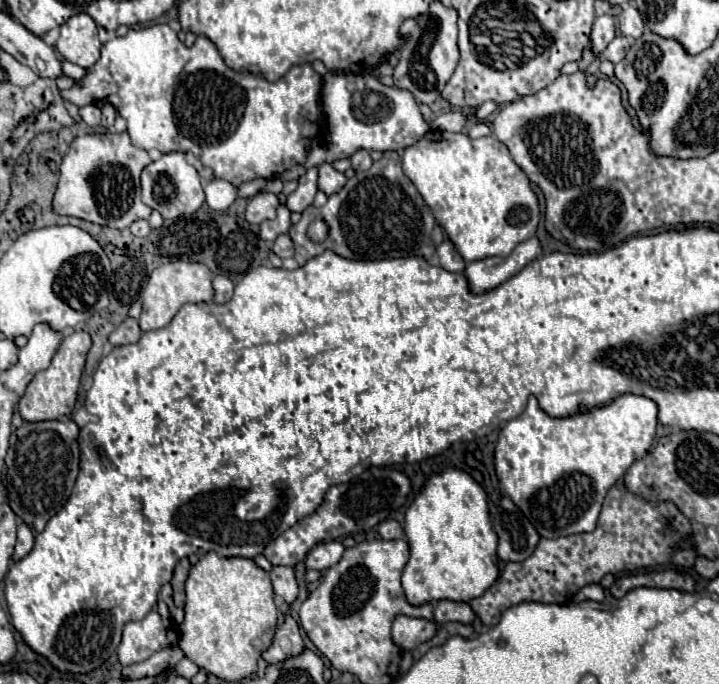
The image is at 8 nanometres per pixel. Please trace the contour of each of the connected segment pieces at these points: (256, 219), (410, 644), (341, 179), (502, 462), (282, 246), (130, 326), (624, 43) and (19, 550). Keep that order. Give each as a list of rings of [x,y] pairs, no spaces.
[[[261,192],[249,200],[247,210],[245,210],[245,218],[251,224],[261,224],[263,220],[271,220],[275,216],[277,206],[279,206],[279,200],[275,194]]]
[[[399,614],[393,620],[393,640],[403,650],[411,650],[421,642],[431,640],[431,636],[435,636],[435,632],[437,632],[437,626],[433,620],[411,618],[405,614]]]
[[[321,164],[319,166],[319,190],[325,192],[327,196],[339,192],[339,188],[343,188],[343,184],[347,182],[345,174],[337,172],[331,164]]]
[[[623,394],[619,398],[615,398],[611,404],[603,406],[603,408],[595,408],[595,410],[589,410],[585,414],[577,414],[577,416],[571,416],[571,418],[551,418],[547,416],[537,400],[531,396],[529,402],[527,402],[527,408],[521,416],[509,420],[501,432],[499,432],[499,440],[497,440],[497,446],[495,446],[495,472],[497,472],[497,478],[499,478],[499,484],[501,484],[501,490],[513,500],[513,504],[525,514],[525,518],[535,526],[535,530],[539,532],[539,536],[543,538],[559,538],[559,536],[569,536],[569,534],[575,534],[575,532],[591,532],[597,524],[597,518],[599,518],[599,512],[601,512],[601,504],[603,504],[603,498],[607,494],[607,490],[619,482],[623,478],[623,474],[627,472],[627,468],[635,462],[635,460],[641,460],[647,450],[651,448],[653,444],[653,438],[655,438],[655,428],[657,428],[657,404],[645,396],[635,396],[635,394]]]
[[[283,234],[279,236],[275,242],[273,242],[273,248],[271,248],[279,258],[291,258],[293,256],[293,242],[289,238],[289,234]]]
[[[125,318],[109,336],[109,342],[115,346],[115,344],[131,344],[135,340],[139,340],[141,336],[141,328],[139,328],[139,322],[135,318]]]
[[[615,36],[613,42],[609,42],[609,46],[603,50],[603,58],[617,64],[619,60],[623,60],[623,56],[627,54],[627,48],[631,46],[631,40],[625,36]]]
[[[19,520],[19,530],[17,530],[17,544],[15,544],[15,552],[13,552],[13,560],[21,560],[27,552],[31,552],[33,548],[33,532],[31,528],[27,528],[27,524],[23,524]]]

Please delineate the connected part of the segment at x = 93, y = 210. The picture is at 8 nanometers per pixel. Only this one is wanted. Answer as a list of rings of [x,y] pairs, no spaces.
[[[127,132],[77,136],[59,166],[61,174],[53,194],[53,212],[119,230],[139,218],[149,218],[151,208],[139,196],[139,174],[149,162],[149,154],[133,146]]]

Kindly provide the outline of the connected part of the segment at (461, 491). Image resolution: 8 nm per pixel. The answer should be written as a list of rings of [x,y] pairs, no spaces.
[[[447,468],[439,474],[431,474],[411,506],[405,512],[405,536],[411,548],[411,558],[403,570],[403,590],[411,604],[435,602],[443,600],[473,600],[481,596],[499,576],[499,560],[497,560],[497,536],[489,522],[489,506],[485,490],[463,470]]]

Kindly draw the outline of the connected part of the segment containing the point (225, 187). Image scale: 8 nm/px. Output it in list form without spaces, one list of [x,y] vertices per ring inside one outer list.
[[[213,180],[205,184],[205,196],[211,210],[227,210],[237,198],[237,188],[225,180]]]

